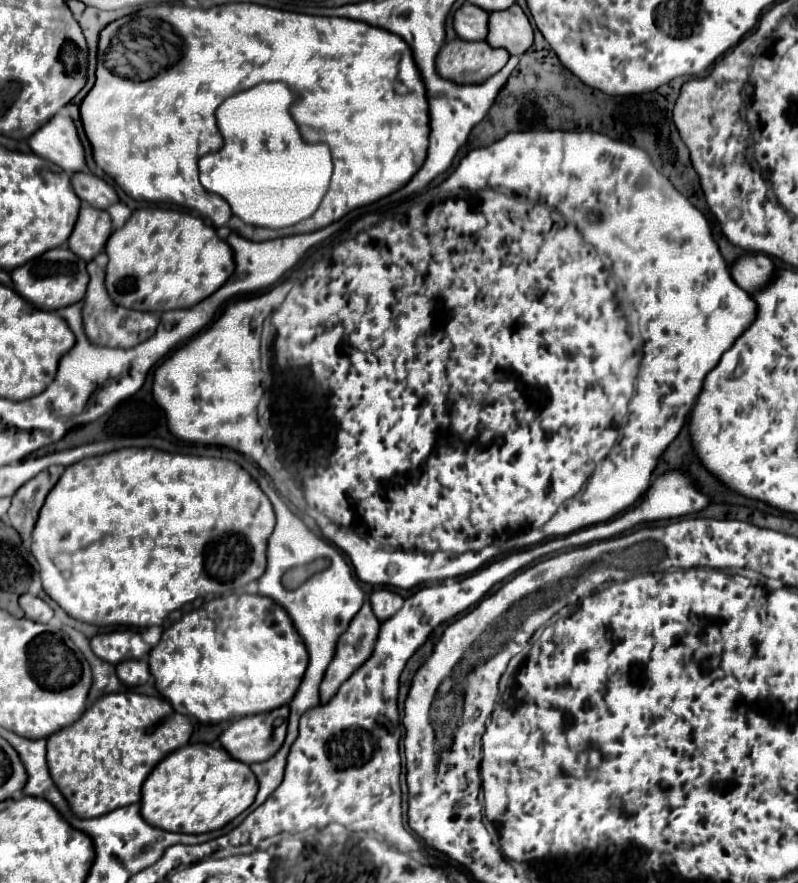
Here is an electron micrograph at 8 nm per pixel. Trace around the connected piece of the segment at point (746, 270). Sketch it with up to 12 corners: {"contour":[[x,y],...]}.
{"contour":[[765,254],[741,256],[731,274],[755,294],[775,278],[775,264]]}

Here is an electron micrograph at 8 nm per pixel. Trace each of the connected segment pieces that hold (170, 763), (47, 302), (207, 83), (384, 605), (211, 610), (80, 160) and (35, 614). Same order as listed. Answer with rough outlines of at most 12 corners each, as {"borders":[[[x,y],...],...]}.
{"borders":[[[203,742],[143,782],[141,816],[185,832],[223,828],[253,804],[249,764]],[[47,250],[11,278],[41,310],[83,300],[85,260]],[[159,4],[99,36],[81,102],[133,200],[199,182],[217,106],[284,82],[333,176],[321,230],[423,166],[411,48],[359,20]],[[387,590],[369,596],[379,622],[393,616],[403,606],[403,596]],[[259,594],[205,602],[149,652],[207,724],[287,704],[307,650]],[[55,114],[29,138],[69,174],[87,170],[71,116]],[[19,596],[19,606],[29,620],[47,624],[53,610],[41,598]]]}

